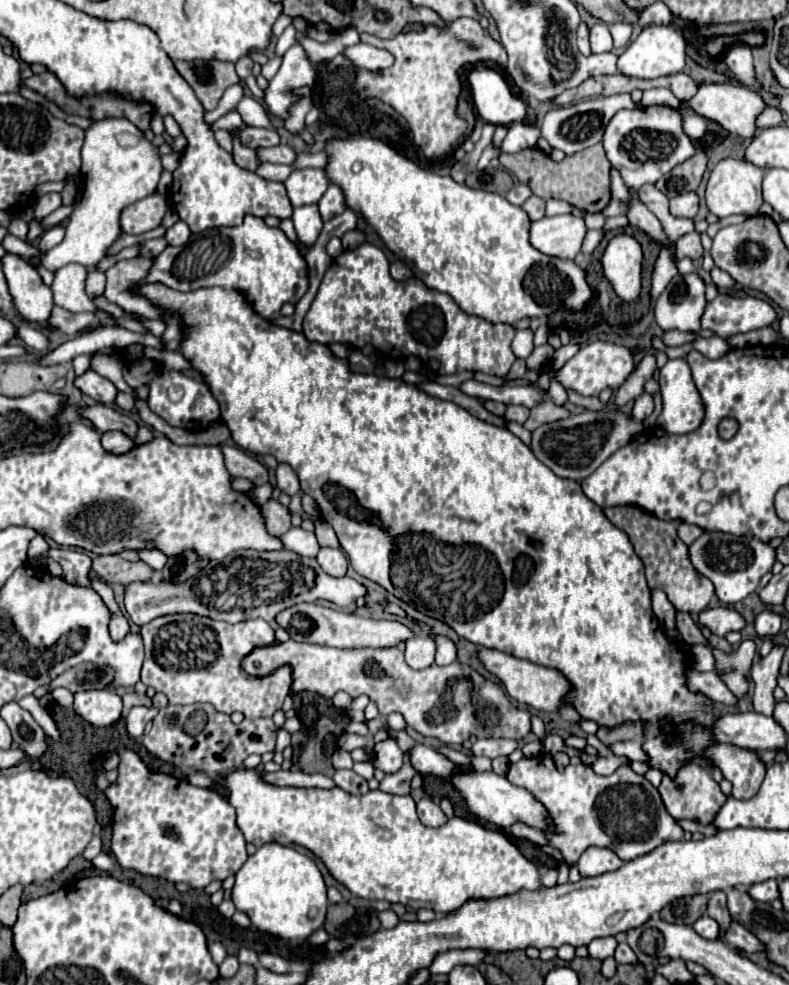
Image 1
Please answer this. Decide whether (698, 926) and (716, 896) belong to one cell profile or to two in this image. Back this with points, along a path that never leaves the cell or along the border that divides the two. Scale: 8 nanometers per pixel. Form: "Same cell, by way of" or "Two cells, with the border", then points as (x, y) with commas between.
Two cells, with the border (706, 914), (709, 914), (713, 919), (715, 919), (715, 921), (718, 921), (721, 937)

